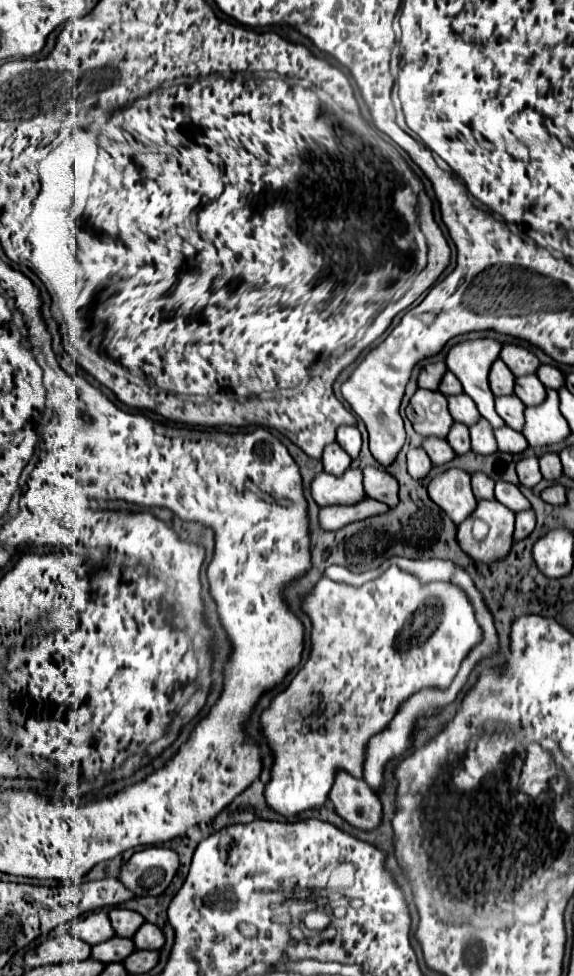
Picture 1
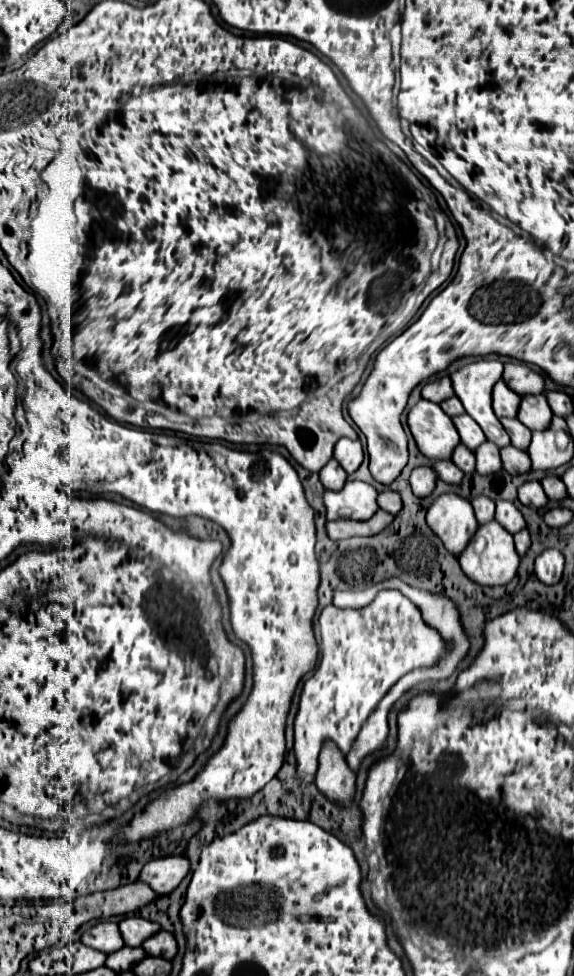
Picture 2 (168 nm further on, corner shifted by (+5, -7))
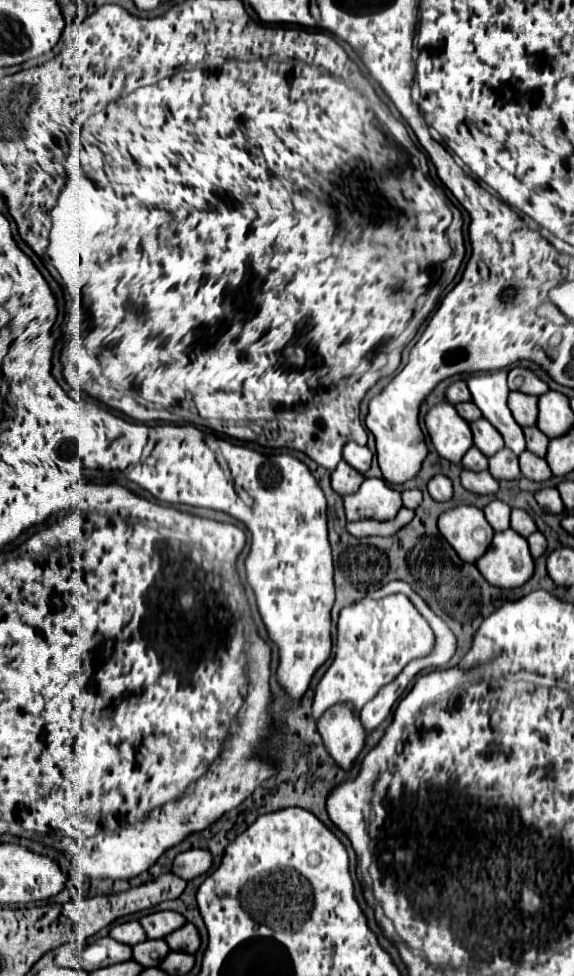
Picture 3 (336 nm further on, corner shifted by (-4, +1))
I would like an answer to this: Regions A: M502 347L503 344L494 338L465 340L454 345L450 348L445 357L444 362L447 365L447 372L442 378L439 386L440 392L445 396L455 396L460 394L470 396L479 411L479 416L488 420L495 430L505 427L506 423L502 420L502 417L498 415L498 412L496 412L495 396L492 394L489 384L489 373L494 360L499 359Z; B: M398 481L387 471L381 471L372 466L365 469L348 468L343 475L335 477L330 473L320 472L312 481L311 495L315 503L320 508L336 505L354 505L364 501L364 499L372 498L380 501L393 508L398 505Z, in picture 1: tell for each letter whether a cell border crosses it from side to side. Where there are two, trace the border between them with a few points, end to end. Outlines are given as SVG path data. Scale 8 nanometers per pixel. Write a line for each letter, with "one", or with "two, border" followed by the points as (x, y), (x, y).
A: two, border (447, 370), (457, 379), (463, 393)
B: two, border (363, 470), (362, 484), (367, 497)

